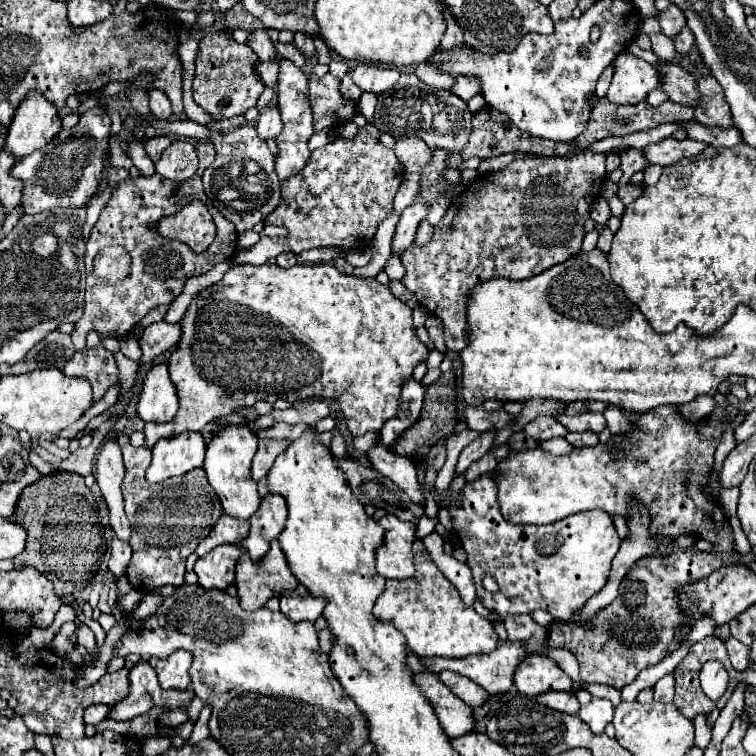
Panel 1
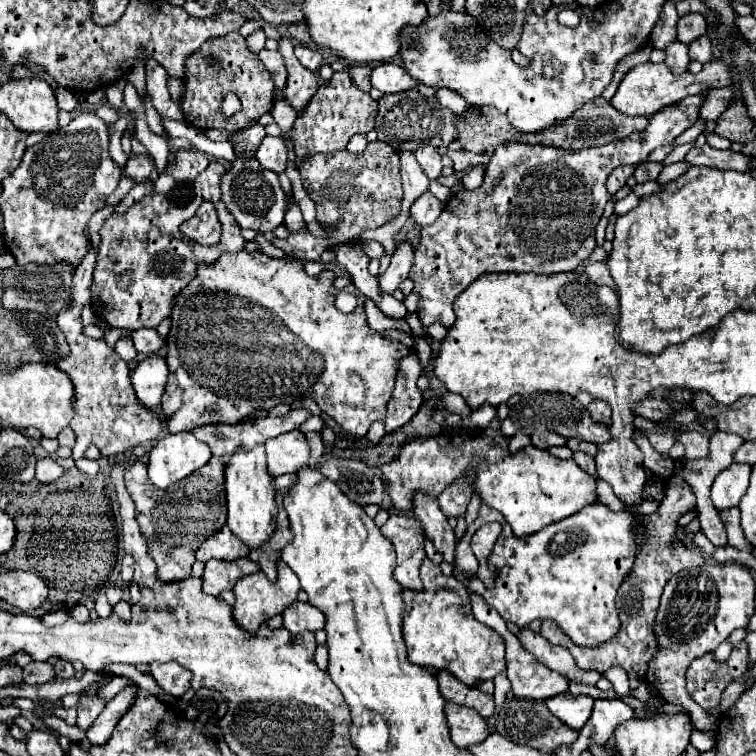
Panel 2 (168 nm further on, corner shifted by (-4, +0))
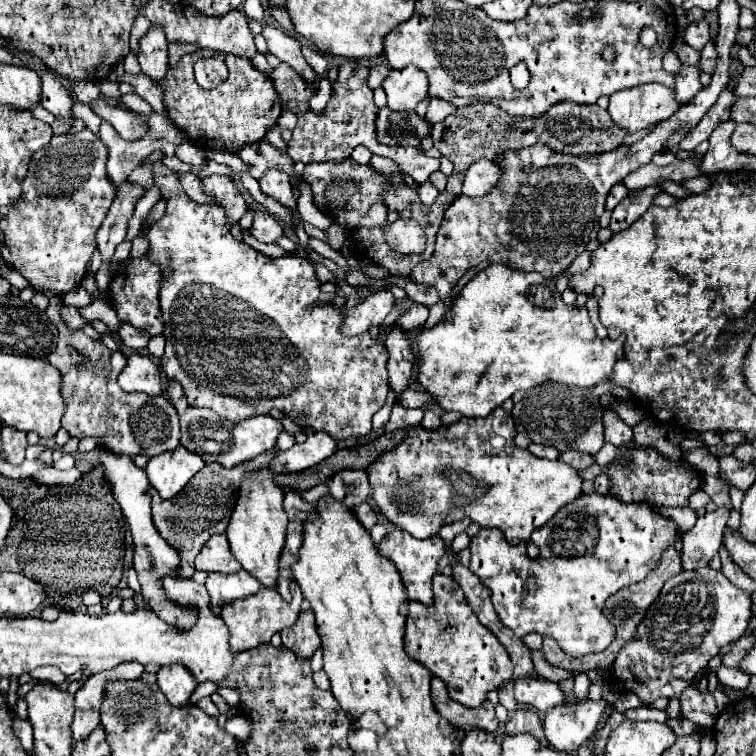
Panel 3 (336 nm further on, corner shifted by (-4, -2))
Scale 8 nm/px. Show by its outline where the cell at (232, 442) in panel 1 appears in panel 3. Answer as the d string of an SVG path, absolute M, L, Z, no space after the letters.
M268 467L248 471L242 479L236 507L232 511L232 519L226 531L234 557L240 561L240 565L248 573L252 573L266 587L276 585L278 557L280 557L280 551L284 547L284 537L286 537L288 517L284 513L282 499L284 499L284 491L276 485L274 473Z

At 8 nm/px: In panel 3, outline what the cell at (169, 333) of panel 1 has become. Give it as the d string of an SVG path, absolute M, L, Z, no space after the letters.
M122 323L120 327L120 339L122 339L122 345L126 349L134 349L134 351L142 351L148 347L148 341L150 341L150 333L146 331L138 331L138 329L132 329L132 325L128 323Z

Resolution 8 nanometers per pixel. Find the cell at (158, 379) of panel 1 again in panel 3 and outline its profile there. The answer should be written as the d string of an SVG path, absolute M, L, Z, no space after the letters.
M134 353L128 357L128 365L118 377L118 383L124 391L140 391L150 397L162 395L162 377L160 369L152 357Z

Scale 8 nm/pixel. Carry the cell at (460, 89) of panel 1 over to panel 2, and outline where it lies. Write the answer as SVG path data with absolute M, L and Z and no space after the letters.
M438 89L436 99L442 101L442 107L448 107L456 115L468 107L468 103L456 91L450 91L450 89Z

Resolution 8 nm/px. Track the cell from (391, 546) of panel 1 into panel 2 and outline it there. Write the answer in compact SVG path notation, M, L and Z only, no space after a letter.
M392 515L386 525L380 527L382 535L388 537L396 549L398 565L394 571L394 579L412 591L422 591L420 581L420 565L426 557L424 551L424 533L420 521L414 515Z

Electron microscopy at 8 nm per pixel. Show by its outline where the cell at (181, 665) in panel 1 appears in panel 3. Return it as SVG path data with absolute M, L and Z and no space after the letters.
M164 665L160 667L160 671L156 673L156 683L160 687L160 691L168 697L168 701L176 707L180 705L188 705L188 699L192 695L192 691L196 689L196 681L192 677L192 673L188 673L188 669L184 669L184 665Z

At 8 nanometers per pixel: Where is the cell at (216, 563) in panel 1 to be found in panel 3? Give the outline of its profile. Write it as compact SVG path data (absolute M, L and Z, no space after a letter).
M240 569L232 575L224 573L208 573L206 579L206 589L210 593L212 605L226 605L234 599L244 599L260 589L260 581L252 577L248 571Z

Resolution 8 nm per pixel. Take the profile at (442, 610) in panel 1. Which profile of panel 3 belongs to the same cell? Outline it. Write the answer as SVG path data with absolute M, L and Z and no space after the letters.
M436 573L432 585L432 605L410 601L404 649L408 657L422 663L426 669L430 669L432 675L440 677L446 683L448 693L454 701L476 707L486 699L488 691L498 689L504 681L512 677L512 661L504 645L500 645L500 641L496 641L496 637L492 637L492 633L488 633L488 629L484 629L480 621L476 621L476 615L472 613L472 609L468 609L468 603L464 601L460 585L456 585L452 577Z

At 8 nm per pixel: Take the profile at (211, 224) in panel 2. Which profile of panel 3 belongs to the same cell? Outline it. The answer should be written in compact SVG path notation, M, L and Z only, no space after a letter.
M160 161L154 163L154 179L156 179L156 185L160 187L162 197L168 201L168 209L166 209L164 217L160 221L156 221L150 227L150 231L146 231L146 237L150 241L150 259L156 261L164 271L164 281L162 281L162 289L160 289L160 309L162 309L162 317L164 317L166 349L160 359L160 365L162 365L162 371L166 373L166 377L170 381L182 385L184 395L192 407L212 409L216 415L220 415L222 419L228 419L232 423L240 423L240 421L244 421L244 417L248 419L248 417L256 417L256 415L266 415L270 409L280 409L280 411L288 411L292 419L298 415L304 415L304 425L310 425L314 431L326 431L332 439L348 439L348 437L368 435L372 429L372 415L386 403L386 395L388 395L388 369L386 369L388 351L386 351L386 347L382 343L378 343L376 339L372 339L368 331L362 335L356 335L356 337L346 337L340 331L340 327L344 323L344 309L310 307L310 303L314 303L316 299L330 301L330 297L324 297L324 293L320 291L322 283L318 281L310 259L294 257L294 255L270 259L270 257L262 255L260 251L256 251L244 243L238 243L230 235L230 225L224 221L224 209L220 209L220 205L200 205L200 203L192 201L180 187L178 175L174 175L170 169L166 169Z

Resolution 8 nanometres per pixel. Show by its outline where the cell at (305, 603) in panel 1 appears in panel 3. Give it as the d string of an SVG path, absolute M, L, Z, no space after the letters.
M312 609L302 611L296 623L286 627L280 635L282 635L282 643L288 649L292 649L298 657L304 657L304 659L310 659L312 653L320 647L320 635L316 629Z

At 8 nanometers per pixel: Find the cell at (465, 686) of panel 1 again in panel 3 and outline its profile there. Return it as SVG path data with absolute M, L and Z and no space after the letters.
M432 677L432 701L436 705L436 711L458 729L466 731L472 727L480 727L490 733L498 729L494 705L488 699L480 707L464 707L454 699L450 699L448 689L444 687L444 681L440 681L438 677Z

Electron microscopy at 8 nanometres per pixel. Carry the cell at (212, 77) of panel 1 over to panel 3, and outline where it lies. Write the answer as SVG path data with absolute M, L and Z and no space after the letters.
M200 49L196 53L184 55L178 61L176 69L168 69L164 81L164 103L170 111L172 123L188 135L192 145L200 149L226 149L236 151L244 143L254 143L264 137L264 133L276 123L282 113L282 103L278 93L274 91L272 79L258 71L246 57L226 55L224 61L230 69L228 79L214 87L202 89L196 79L192 65L200 57L216 57L217 53L210 49Z

